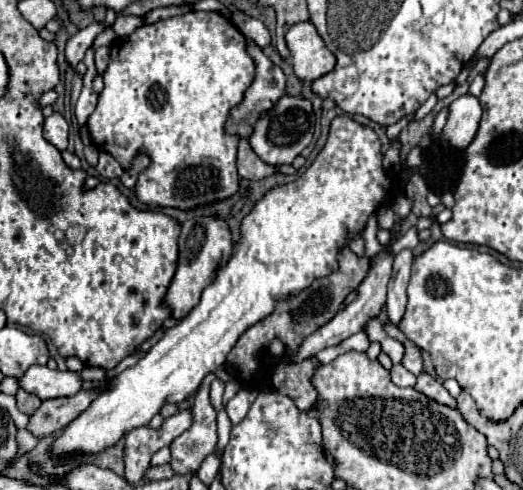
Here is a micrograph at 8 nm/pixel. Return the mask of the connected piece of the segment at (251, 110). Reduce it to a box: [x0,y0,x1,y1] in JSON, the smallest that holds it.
[227,41,287,139]

